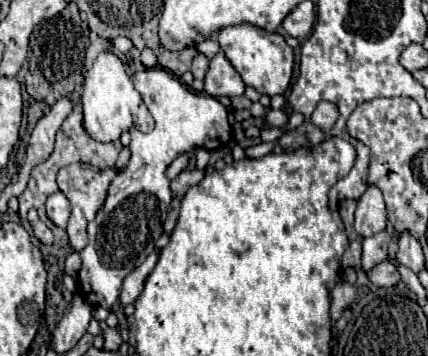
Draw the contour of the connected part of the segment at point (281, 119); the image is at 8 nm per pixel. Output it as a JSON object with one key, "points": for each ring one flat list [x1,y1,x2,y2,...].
{"points":[[269,109,267,121,269,121,273,127,283,127,283,125,287,125,289,117,287,117,287,113,281,111,281,109,277,109,277,111,275,111,275,109]]}

